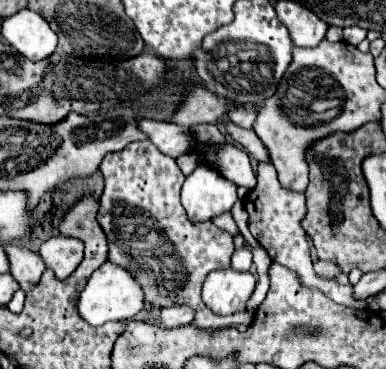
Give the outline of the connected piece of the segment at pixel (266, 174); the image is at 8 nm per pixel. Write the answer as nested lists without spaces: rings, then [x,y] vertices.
[[[258,163],[256,179],[258,179],[258,185],[248,195],[248,199],[252,199],[248,229],[250,229],[252,237],[268,251],[272,261],[294,271],[298,275],[300,283],[304,283],[304,287],[316,287],[318,291],[324,291],[324,295],[328,295],[334,303],[340,303],[346,307],[368,309],[368,299],[352,299],[352,287],[350,285],[338,285],[330,279],[320,279],[314,275],[306,233],[300,227],[300,219],[304,217],[304,209],[306,209],[304,193],[286,191],[284,187],[280,187],[278,177],[276,177],[276,169],[272,163]]]

